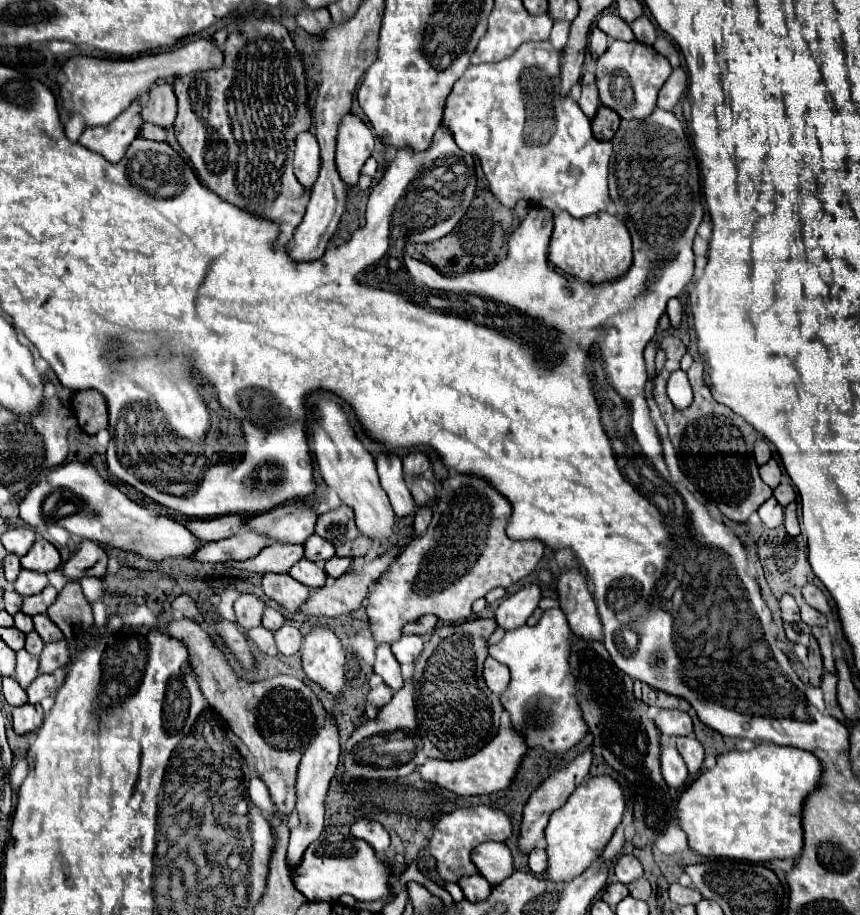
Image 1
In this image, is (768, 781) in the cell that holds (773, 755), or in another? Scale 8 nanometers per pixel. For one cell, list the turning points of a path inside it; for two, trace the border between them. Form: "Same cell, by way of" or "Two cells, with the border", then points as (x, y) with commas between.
Same cell, by way of (771, 769)

